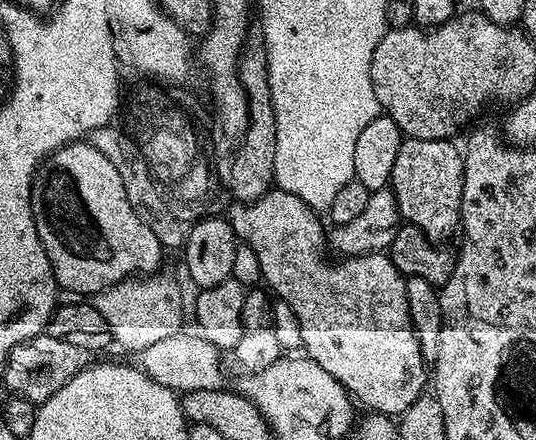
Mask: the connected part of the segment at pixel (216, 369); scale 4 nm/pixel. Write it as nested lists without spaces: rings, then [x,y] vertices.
[[[179,331],[173,336],[157,340],[148,348],[136,351],[133,356],[134,365],[162,387],[167,387],[179,394],[220,389],[224,385],[221,351],[205,340],[202,335],[195,332],[187,333]]]

